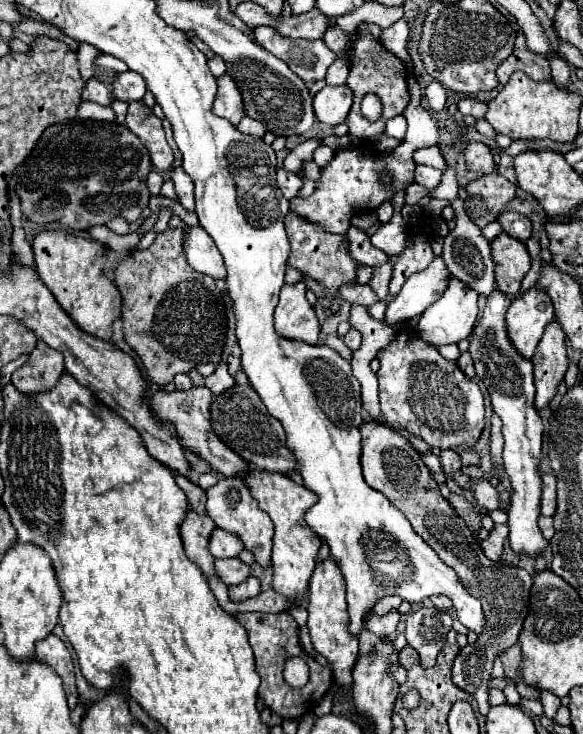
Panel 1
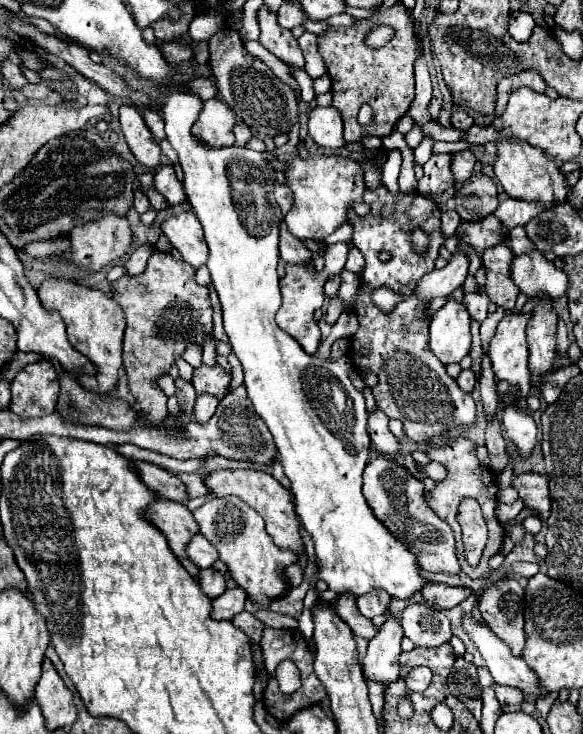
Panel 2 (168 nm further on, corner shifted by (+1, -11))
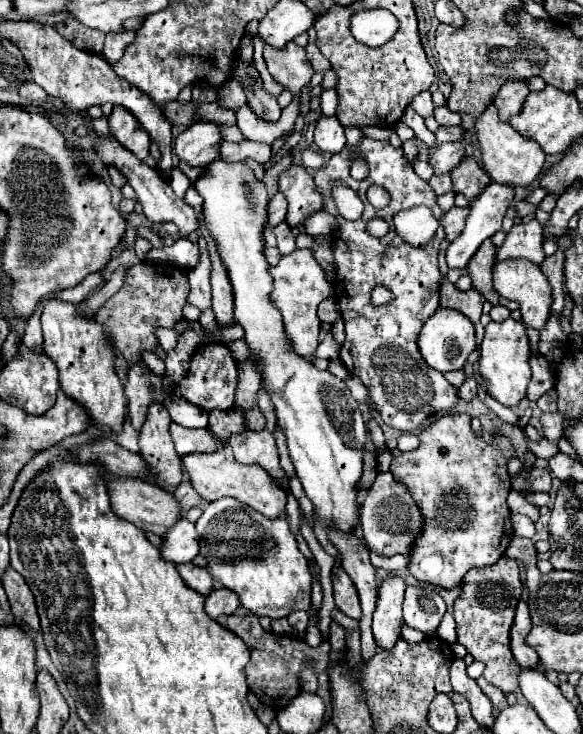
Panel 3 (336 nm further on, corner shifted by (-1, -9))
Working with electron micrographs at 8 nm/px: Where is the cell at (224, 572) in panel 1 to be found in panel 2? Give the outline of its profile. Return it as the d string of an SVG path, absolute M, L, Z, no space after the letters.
M212 568L200 570L198 584L200 584L200 588L204 590L204 594L206 594L208 598L212 598L212 600L214 600L216 596L220 596L220 594L226 592L226 578L224 578L220 572L212 570Z

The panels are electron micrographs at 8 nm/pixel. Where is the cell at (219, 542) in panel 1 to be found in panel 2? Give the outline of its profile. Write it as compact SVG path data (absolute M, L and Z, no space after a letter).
M196 534L188 544L188 558L198 568L210 568L218 560L218 552L216 548L212 548L212 544L204 536Z

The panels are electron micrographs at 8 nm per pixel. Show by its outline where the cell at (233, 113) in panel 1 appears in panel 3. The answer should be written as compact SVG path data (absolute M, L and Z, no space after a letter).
M196 122L178 134L174 154L192 168L202 168L220 156L220 130L210 122Z

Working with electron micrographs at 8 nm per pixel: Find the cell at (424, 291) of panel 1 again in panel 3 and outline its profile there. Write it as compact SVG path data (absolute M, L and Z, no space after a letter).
M490 182L490 186L486 186L486 190L482 190L478 194L476 202L470 202L470 206L468 206L470 214L466 216L466 226L464 226L462 234L446 250L448 268L466 268L468 266L468 260L474 256L478 246L502 228L502 218L504 218L508 206L512 204L512 200L514 200L514 186L502 186L502 184Z

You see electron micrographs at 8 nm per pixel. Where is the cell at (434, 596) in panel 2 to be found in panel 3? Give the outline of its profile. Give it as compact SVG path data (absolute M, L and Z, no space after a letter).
M456 412L442 416L426 426L420 432L420 446L416 450L392 458L390 472L394 474L394 480L402 482L410 490L426 522L426 526L422 526L418 542L414 542L414 550L410 550L408 554L408 570L418 582L434 584L440 588L458 588L470 568L490 566L506 552L514 536L507 504L508 492L512 490L512 486L506 464L512 456L516 456L516 452L508 436L492 434L492 438L494 440L486 444L472 432L470 416Z

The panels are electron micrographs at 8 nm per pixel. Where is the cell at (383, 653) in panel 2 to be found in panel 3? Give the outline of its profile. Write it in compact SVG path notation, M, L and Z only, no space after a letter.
M392 576L378 586L378 602L372 618L372 632L376 644L390 650L400 638L402 622L402 600L406 584L400 576Z

